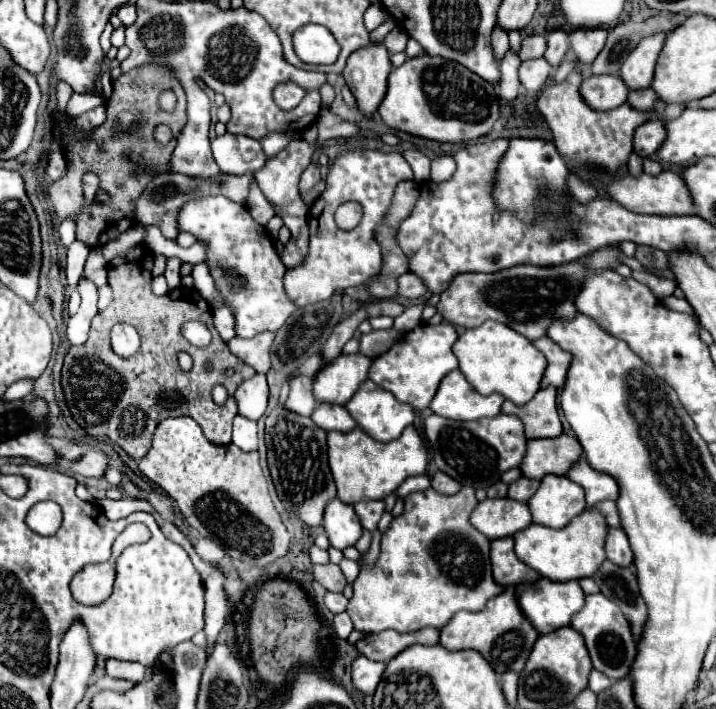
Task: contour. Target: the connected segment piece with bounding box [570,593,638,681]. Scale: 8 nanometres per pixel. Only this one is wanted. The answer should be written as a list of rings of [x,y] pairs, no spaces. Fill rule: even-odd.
[[[602,593],[588,595],[584,609],[578,611],[578,615],[574,615],[570,625],[584,635],[594,669],[604,673],[612,681],[618,681],[618,679],[630,675],[630,665],[632,665],[638,649],[636,649],[636,641],[630,633],[630,625],[626,623],[626,617],[622,615],[622,611],[618,609],[616,603],[612,603]]]

